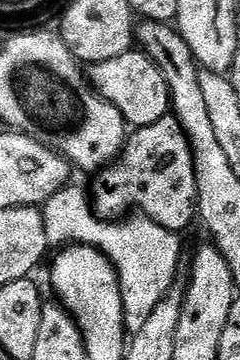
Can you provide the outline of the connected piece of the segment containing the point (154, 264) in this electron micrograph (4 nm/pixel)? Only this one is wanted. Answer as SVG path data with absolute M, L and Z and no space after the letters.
M66 184L44 199L43 209L41 210L41 229L45 232L46 243L61 242L57 244L94 246L97 250L105 253L117 273L117 282L121 290L121 302L126 315L130 319L134 318L134 320L144 318L155 305L153 274L171 274L175 270L175 262L179 258L178 235L172 230L155 224L155 220L144 216L125 216L120 220L110 220L93 209L90 195L86 191L84 194L79 187L73 185Z

